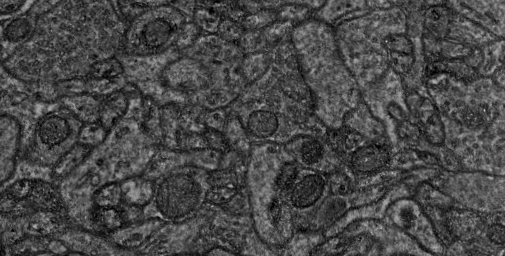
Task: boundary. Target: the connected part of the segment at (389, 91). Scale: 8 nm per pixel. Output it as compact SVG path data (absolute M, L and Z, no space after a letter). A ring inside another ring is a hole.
M390 66L380 79L371 83L361 94L361 100L367 104L372 115L383 123L385 135L390 141L392 156L410 147L399 136L399 122L389 113L388 107L398 106L406 120L413 124L420 124L419 118L412 115L407 105L407 92L402 75Z

